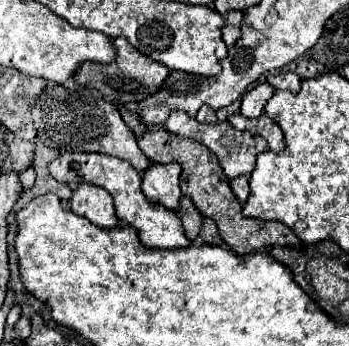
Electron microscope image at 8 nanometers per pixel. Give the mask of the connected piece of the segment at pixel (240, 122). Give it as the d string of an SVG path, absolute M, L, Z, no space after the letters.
M236 113L236 115L228 117L228 121L230 121L232 127L236 127L236 129L240 129L240 131L250 131L250 133L254 133L254 135L264 137L264 139L268 141L268 149L270 149L270 151L282 151L284 145L286 145L286 143L284 143L284 133L282 133L282 129L280 129L278 123L272 121L266 113L260 115L260 117L256 117L256 119L248 119L248 117L242 117L240 113Z

